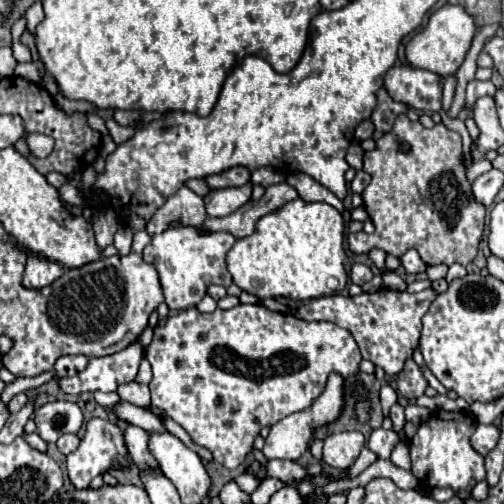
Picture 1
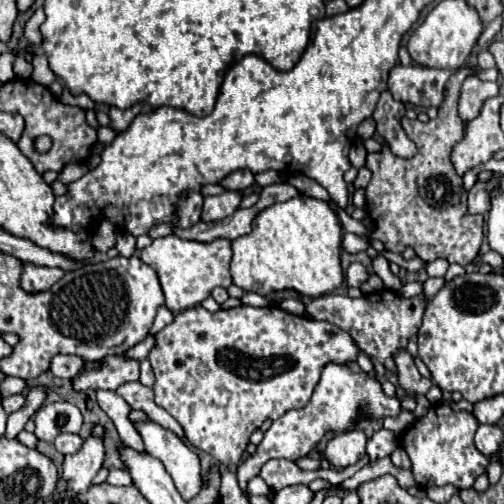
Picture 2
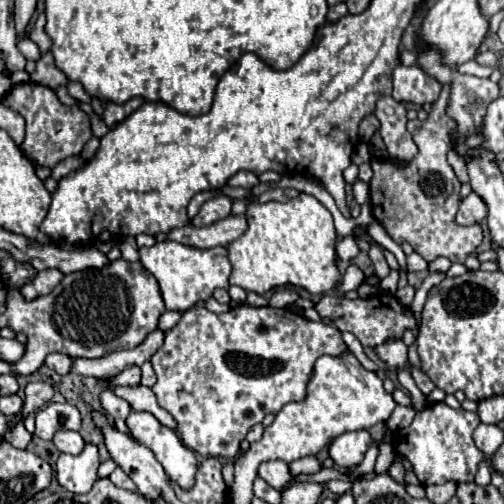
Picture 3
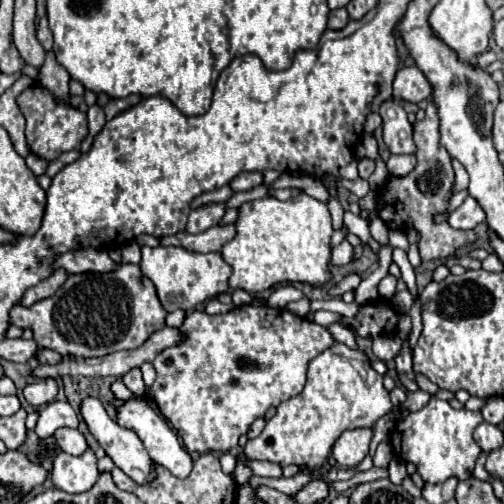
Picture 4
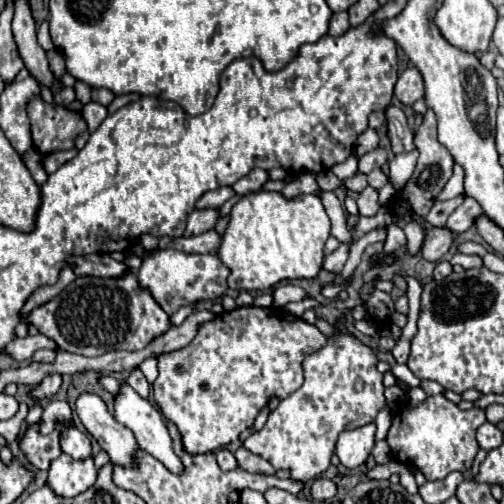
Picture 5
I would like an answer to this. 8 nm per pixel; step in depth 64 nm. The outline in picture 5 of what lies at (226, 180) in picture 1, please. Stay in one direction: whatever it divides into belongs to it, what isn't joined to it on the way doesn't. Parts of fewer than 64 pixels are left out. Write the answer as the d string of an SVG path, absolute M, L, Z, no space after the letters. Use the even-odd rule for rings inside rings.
M254 168L248 176L240 178L232 188L234 188L236 194L244 196L244 194L248 194L248 192L256 192L256 190L260 190L266 182L268 182L268 172L262 170L262 168Z

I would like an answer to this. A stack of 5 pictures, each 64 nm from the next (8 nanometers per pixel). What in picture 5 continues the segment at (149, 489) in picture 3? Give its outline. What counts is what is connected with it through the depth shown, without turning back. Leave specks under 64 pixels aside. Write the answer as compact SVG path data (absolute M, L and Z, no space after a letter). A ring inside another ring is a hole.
M80 394L76 398L76 414L114 464L132 464L132 452L136 452L138 444L128 428L116 424L100 396Z

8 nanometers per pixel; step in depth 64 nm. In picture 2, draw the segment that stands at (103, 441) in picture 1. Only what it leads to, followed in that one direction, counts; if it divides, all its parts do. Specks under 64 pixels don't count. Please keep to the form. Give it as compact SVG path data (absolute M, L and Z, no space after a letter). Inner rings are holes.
M100 426L94 428L94 434L84 442L82 450L70 456L64 456L62 462L62 478L66 480L68 488L84 494L92 486L92 478L104 464L104 444L102 444L104 430Z

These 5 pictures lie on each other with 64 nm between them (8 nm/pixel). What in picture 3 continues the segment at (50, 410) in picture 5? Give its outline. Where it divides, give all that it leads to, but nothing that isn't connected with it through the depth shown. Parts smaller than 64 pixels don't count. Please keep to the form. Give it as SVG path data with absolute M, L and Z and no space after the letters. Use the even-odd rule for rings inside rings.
M48 402L36 412L36 436L52 440L56 430L80 430L80 412L68 402Z

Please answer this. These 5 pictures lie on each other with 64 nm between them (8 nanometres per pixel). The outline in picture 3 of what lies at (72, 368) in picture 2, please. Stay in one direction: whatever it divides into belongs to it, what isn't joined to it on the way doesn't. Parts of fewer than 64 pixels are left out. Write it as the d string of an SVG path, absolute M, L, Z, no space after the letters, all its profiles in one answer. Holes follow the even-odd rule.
M54 352L54 354L48 354L48 356L46 356L44 364L46 364L48 368L56 370L58 374L68 374L68 364L72 364L72 358L70 358L70 356L64 356L64 354Z

